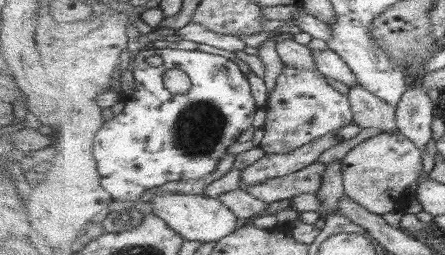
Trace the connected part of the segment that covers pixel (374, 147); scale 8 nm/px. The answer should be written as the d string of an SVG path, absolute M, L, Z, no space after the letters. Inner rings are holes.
M381 132L355 146L341 160L345 193L379 215L389 210L404 210L412 196L405 194L405 187L418 181L423 174L423 151L400 132Z

